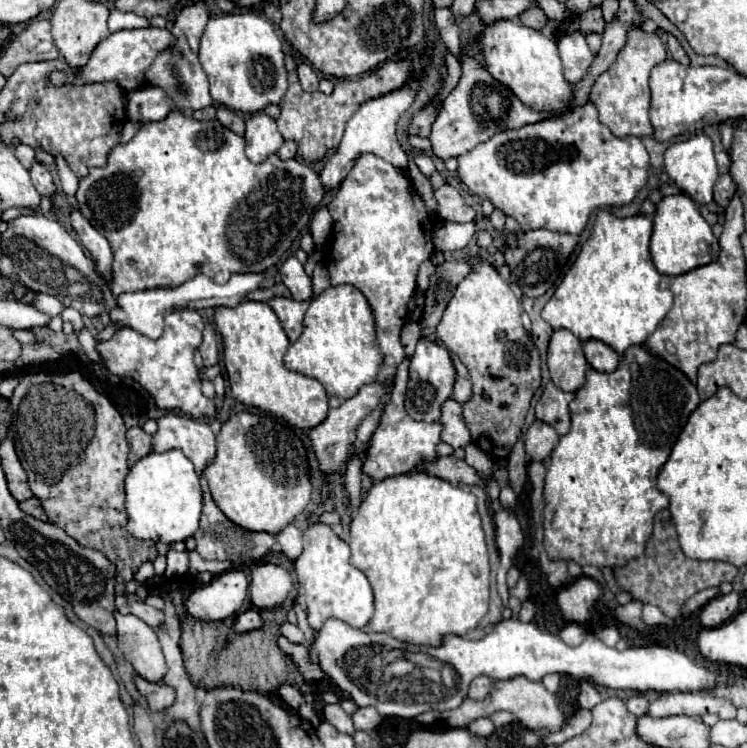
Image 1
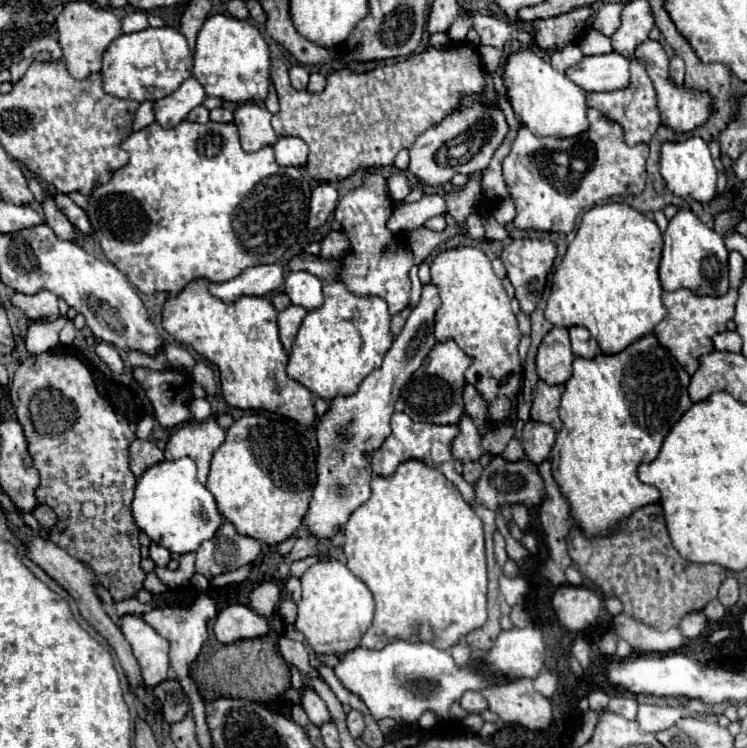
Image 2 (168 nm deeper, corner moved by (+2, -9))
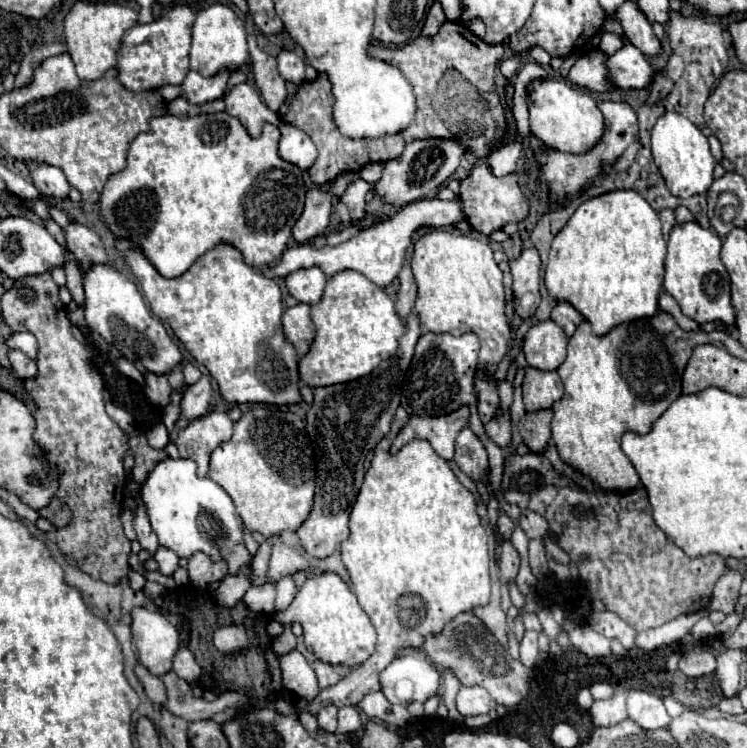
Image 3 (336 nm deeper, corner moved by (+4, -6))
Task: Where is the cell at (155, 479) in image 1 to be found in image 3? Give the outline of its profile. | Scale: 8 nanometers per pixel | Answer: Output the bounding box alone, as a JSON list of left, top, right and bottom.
[141,458,251,572]

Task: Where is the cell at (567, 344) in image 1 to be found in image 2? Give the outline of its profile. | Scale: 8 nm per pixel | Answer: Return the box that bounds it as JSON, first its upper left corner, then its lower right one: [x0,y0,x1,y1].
[537,327,573,385]

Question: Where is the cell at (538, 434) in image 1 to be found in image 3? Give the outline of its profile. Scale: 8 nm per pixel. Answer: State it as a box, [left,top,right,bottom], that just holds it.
[519,410,551,454]

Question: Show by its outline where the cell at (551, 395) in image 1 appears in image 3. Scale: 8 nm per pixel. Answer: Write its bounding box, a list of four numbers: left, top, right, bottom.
[523,368,563,412]

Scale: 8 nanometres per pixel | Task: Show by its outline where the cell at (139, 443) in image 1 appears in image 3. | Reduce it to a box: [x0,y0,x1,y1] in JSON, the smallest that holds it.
[129,432,167,484]

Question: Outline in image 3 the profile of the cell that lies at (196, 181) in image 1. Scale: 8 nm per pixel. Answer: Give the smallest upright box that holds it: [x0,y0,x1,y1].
[99,112,307,278]

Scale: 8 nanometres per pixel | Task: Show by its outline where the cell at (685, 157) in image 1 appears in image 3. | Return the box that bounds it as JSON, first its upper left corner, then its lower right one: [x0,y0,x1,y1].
[651,112,715,198]

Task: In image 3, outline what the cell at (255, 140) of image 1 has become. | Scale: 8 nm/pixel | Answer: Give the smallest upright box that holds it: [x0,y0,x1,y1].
[225,84,281,138]

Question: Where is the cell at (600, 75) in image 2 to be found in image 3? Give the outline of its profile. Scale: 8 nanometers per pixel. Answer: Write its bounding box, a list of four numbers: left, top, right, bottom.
[607,44,653,90]

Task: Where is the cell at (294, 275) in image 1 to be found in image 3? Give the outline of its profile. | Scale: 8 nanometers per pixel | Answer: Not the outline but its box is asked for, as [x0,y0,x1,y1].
[285,268,325,306]

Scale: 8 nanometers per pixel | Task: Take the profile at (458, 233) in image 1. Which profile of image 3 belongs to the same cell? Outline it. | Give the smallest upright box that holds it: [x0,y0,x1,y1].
[263,198,463,286]

